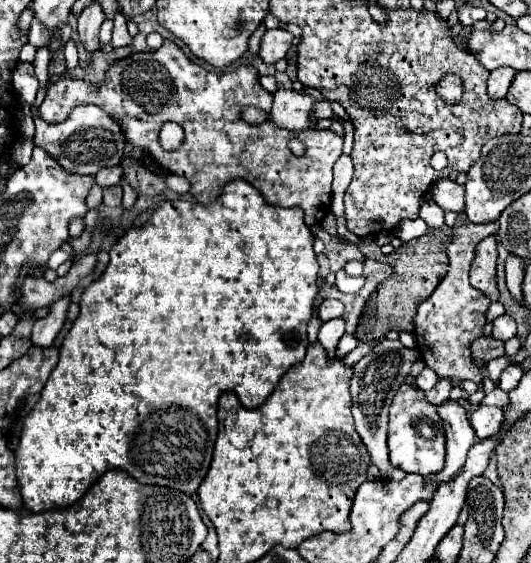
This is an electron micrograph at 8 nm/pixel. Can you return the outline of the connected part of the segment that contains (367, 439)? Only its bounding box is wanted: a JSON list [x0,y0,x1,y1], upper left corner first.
[350,339,418,479]

